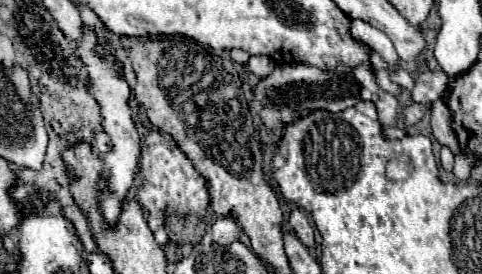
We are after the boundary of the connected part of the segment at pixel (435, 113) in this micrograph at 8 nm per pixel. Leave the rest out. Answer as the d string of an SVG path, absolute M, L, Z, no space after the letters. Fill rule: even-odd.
M436 101L436 103L434 103L430 125L432 125L434 137L436 137L442 145L448 145L452 153L460 153L458 139L454 137L454 131L452 131L452 125L450 125L450 111L446 109L444 101Z

